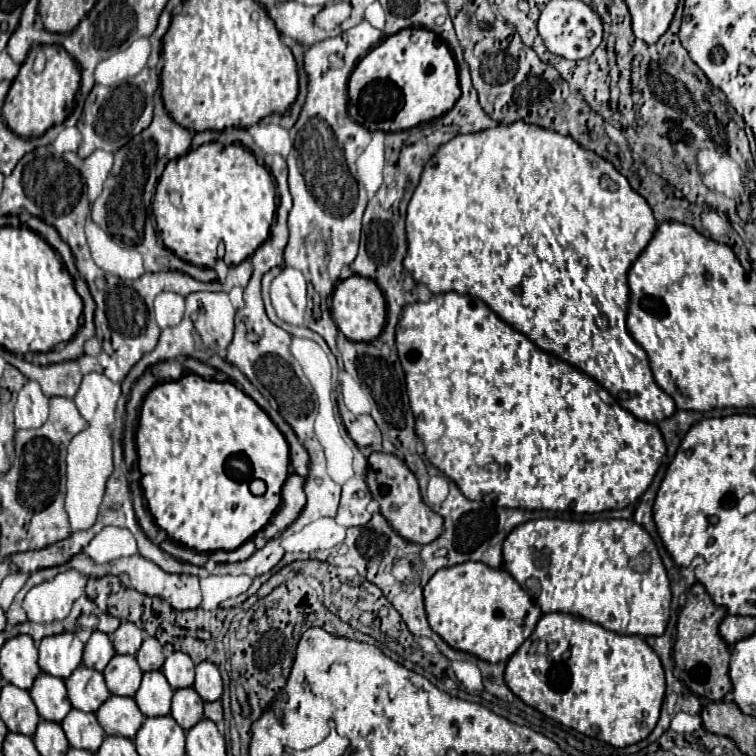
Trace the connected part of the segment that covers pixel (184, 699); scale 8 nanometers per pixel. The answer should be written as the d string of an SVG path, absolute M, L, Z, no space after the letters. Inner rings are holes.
M188 687L184 691L174 691L170 715L176 719L176 723L184 731L188 731L202 719L202 705L204 705L204 701L200 699L200 695L196 695L196 691L192 687Z

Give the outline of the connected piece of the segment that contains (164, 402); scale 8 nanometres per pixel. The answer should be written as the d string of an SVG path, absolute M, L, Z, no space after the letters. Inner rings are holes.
M188 373L184 375L182 379L178 379L176 383L162 383L160 387L154 387L146 397L144 397L144 403L142 403L142 409L140 409L140 427L138 427L138 433L136 433L136 449L138 449L138 465L140 465L141 486L144 489L144 497L146 497L146 503L148 503L148 509L156 521L156 525L160 529L164 529L170 539L186 545L188 549L194 549L198 553L210 553L210 551L234 551L238 549L242 543L246 543L248 539L252 539L268 521L270 517L274 515L274 511L278 509L280 505L280 493L282 493L282 485L288 477L288 465L290 465L290 459L288 459L288 443L284 439L284 435L278 431L278 427L270 421L270 417L260 409L256 407L256 403L252 403L252 399L248 399L248 395L244 395L244 391L240 391L236 385L232 383L218 383L218 381L206 381L194 373ZM254 479L262 479L268 487L266 495L264 497L254 497L248 489L250 481Z

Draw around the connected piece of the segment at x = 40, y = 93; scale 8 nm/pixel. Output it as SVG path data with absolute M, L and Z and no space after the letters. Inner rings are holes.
M40 45L32 47L28 53L28 59L22 63L18 77L14 79L6 103L4 103L4 119L8 127L20 135L20 137L40 137L44 135L50 127L60 125L66 121L66 117L74 109L74 99L80 89L80 71L76 61L66 53L64 47L60 45ZM36 51L44 51L46 55L46 67L40 73L34 73L32 63L36 57Z

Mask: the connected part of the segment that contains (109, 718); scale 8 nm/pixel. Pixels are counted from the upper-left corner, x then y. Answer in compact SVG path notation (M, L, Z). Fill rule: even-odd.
M110 695L110 699L102 703L100 711L96 711L96 717L106 735L116 735L126 739L134 739L146 719L134 699L118 695Z

